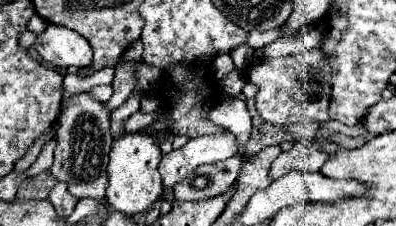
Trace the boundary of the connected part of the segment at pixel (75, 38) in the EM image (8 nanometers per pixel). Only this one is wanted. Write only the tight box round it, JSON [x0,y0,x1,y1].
[33,24,93,68]

